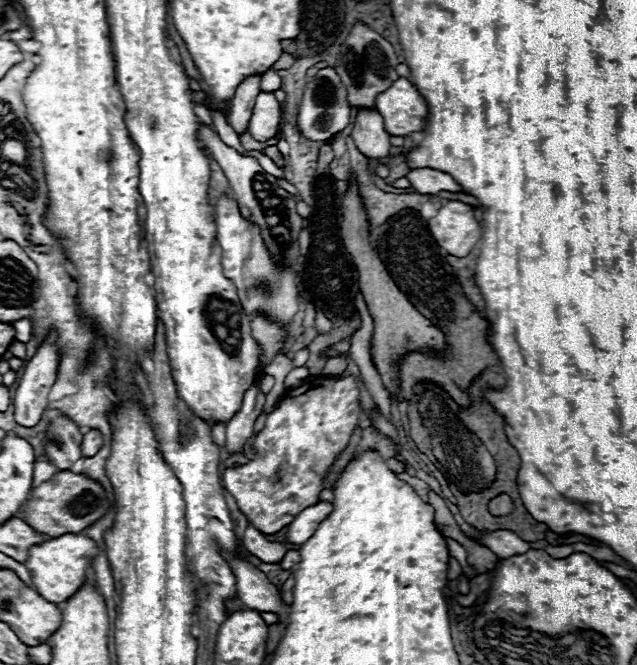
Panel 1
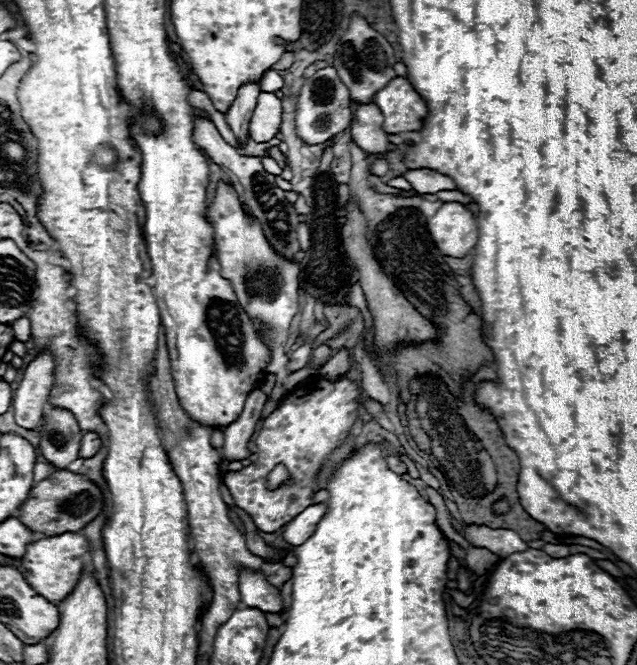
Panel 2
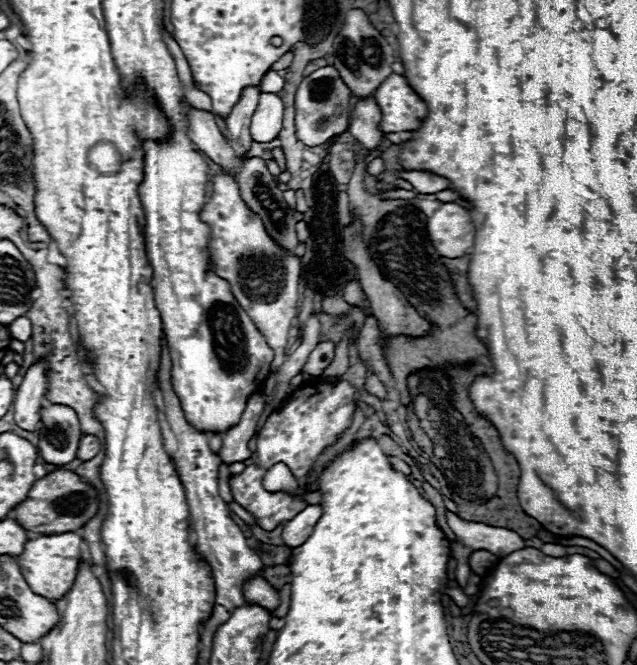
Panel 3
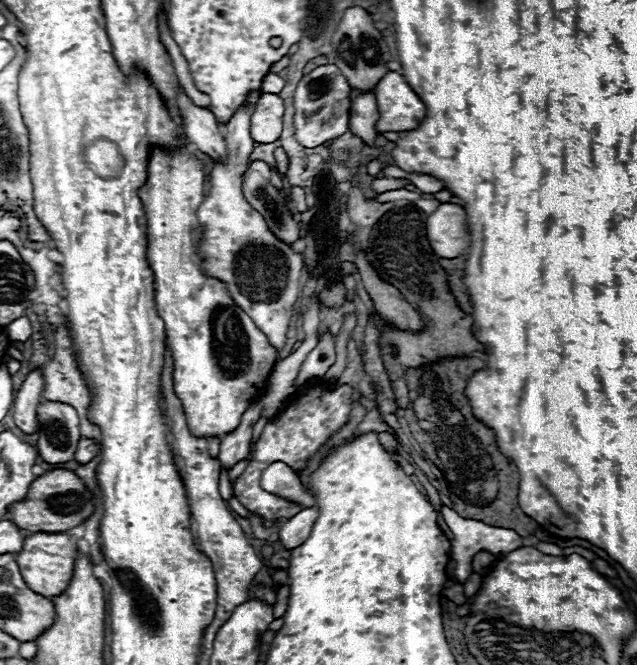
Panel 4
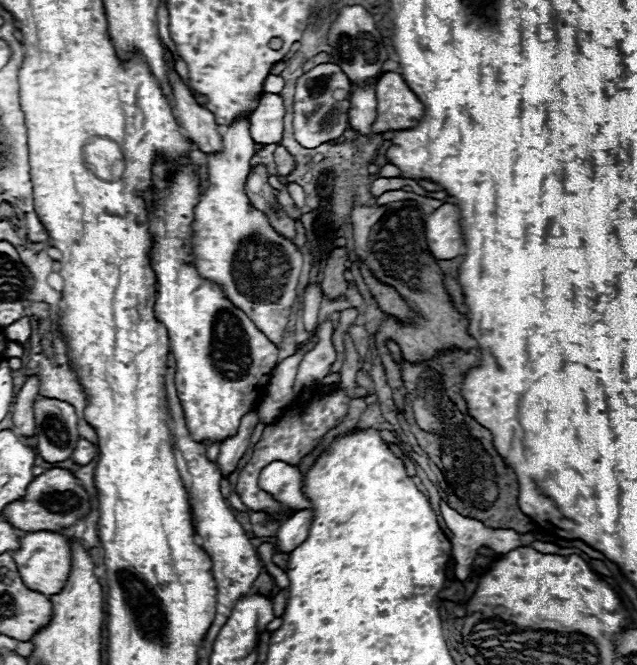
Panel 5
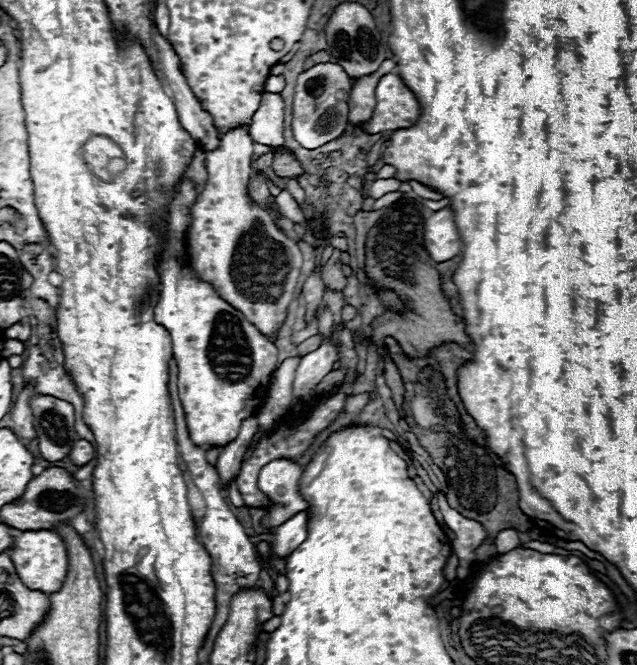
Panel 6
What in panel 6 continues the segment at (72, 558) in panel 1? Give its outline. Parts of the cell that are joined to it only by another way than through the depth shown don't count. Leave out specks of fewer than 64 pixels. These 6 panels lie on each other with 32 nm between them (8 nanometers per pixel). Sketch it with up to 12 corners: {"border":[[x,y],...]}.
{"border":[[24,530],[8,554],[22,584],[60,590],[66,546],[52,530]]}

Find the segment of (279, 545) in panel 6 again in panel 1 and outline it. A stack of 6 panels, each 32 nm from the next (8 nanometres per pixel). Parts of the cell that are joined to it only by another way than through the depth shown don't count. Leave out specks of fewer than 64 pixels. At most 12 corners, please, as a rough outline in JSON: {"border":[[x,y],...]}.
{"border":[[330,502],[302,510],[288,526],[286,540],[304,544],[330,514]]}

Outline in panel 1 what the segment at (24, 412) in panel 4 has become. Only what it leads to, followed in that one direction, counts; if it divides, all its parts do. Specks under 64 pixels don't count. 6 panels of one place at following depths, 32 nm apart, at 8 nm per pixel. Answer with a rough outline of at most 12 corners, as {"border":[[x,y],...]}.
{"border":[[56,334],[26,364],[14,416],[32,428],[56,382]]}

